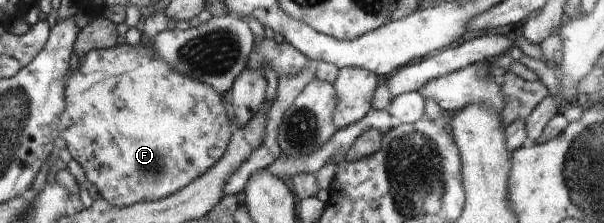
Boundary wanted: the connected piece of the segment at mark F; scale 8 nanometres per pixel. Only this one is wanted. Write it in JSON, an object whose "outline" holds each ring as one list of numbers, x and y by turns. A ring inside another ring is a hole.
{"outline":[[127,43,117,44,108,49,92,50,78,64,77,69,69,75,68,109,63,112,60,118,61,138,66,140,66,147,73,160,83,168,88,182,91,185,93,184,101,193,102,198,112,203,113,206,128,207,139,201,156,201,167,198,207,172,224,155,234,128,227,118,227,113,225,113,224,102,226,97,219,94,212,86,190,76,185,76,185,74,171,68,167,62,154,53,153,48,143,47,141,43,133,46]]}

